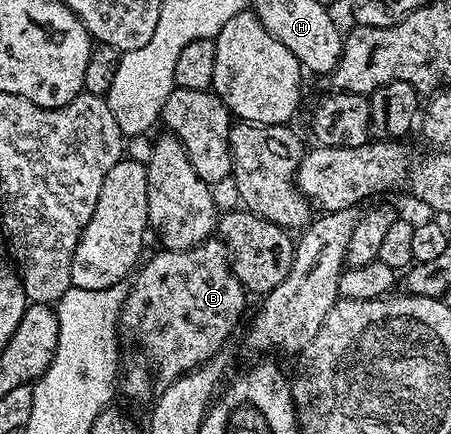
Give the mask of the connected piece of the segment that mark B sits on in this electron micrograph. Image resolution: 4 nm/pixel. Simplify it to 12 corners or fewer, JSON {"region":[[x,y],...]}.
{"region":[[219,239],[135,270],[119,328],[163,387],[227,346],[246,290]]}

